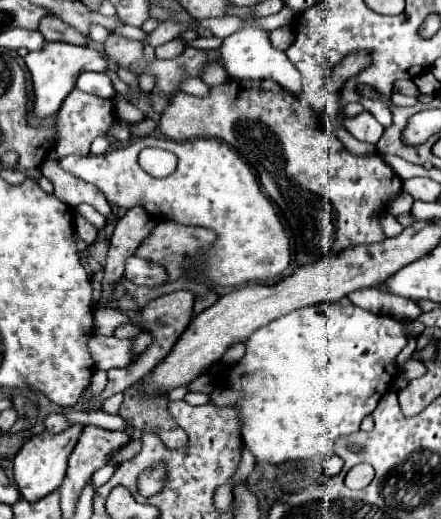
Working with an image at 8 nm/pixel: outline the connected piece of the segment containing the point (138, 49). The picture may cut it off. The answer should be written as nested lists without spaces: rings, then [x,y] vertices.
[[[111,33],[111,37],[103,43],[103,47],[105,47],[105,55],[109,55],[111,61],[115,61],[117,65],[129,67],[143,57],[143,45],[141,43],[119,37],[115,33]]]

